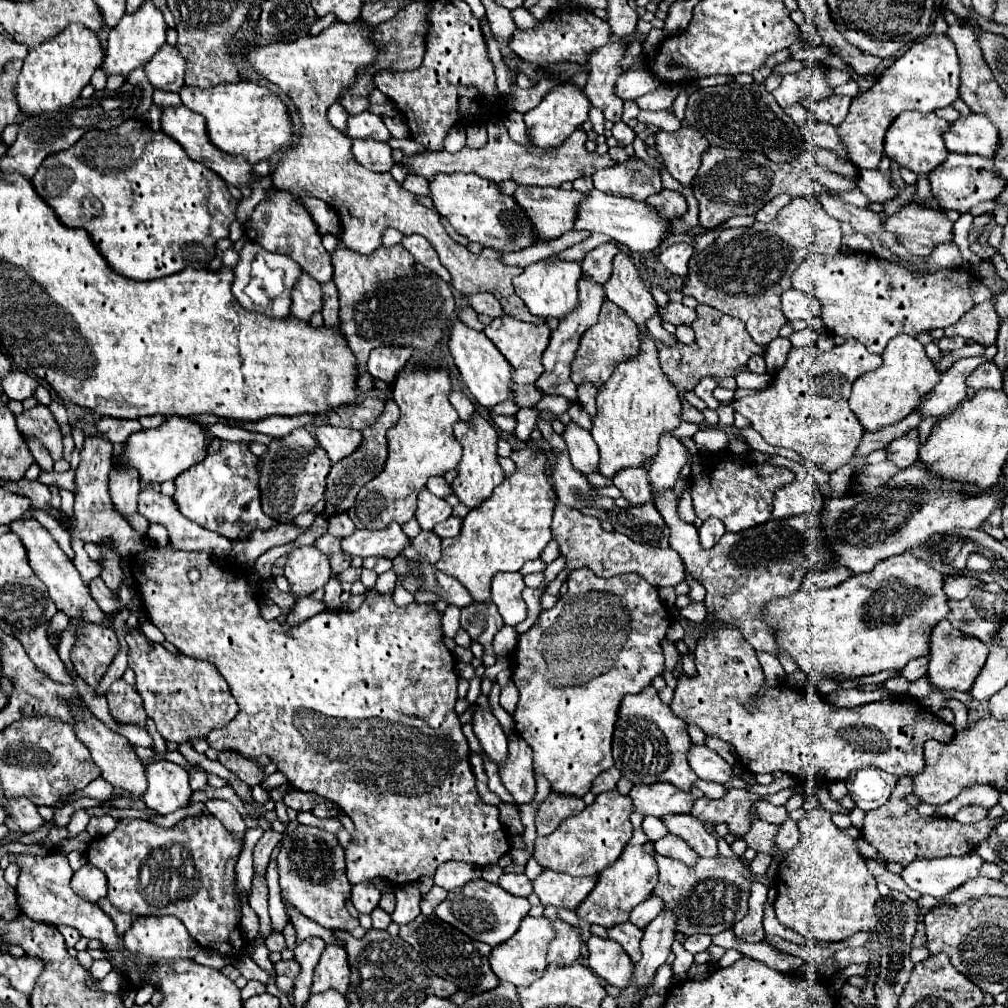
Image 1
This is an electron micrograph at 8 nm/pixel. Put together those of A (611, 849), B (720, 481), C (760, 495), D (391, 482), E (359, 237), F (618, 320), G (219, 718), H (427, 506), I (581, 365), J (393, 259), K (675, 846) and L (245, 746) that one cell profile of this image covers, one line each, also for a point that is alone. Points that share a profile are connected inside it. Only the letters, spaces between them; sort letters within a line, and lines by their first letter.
A
B C
D
E
F I
G
H
J
K
L

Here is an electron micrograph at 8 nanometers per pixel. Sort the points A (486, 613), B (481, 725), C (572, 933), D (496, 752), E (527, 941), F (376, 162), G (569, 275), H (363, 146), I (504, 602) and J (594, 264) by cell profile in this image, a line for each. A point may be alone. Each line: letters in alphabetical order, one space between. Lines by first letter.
A
B D
C
E
F H
G
I
J

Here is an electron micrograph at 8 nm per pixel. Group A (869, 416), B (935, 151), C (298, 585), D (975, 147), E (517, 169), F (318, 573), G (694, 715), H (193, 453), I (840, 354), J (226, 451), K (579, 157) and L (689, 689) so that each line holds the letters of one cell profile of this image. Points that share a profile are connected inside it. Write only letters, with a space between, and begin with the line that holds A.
A
B
C F
D
E K
G L
H
I
J

